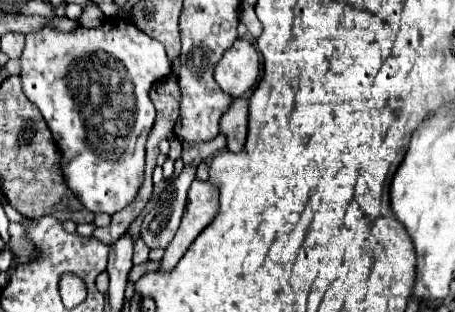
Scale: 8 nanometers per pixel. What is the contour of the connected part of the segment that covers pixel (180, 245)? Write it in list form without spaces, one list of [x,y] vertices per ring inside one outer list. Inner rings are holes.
[[[195,179],[189,187],[189,197],[187,197],[187,209],[181,221],[181,227],[169,247],[165,249],[163,255],[163,265],[161,269],[173,269],[177,261],[185,255],[185,251],[191,247],[191,243],[197,239],[197,235],[215,219],[217,215],[217,197],[219,189],[213,187],[211,181],[199,181]]]

